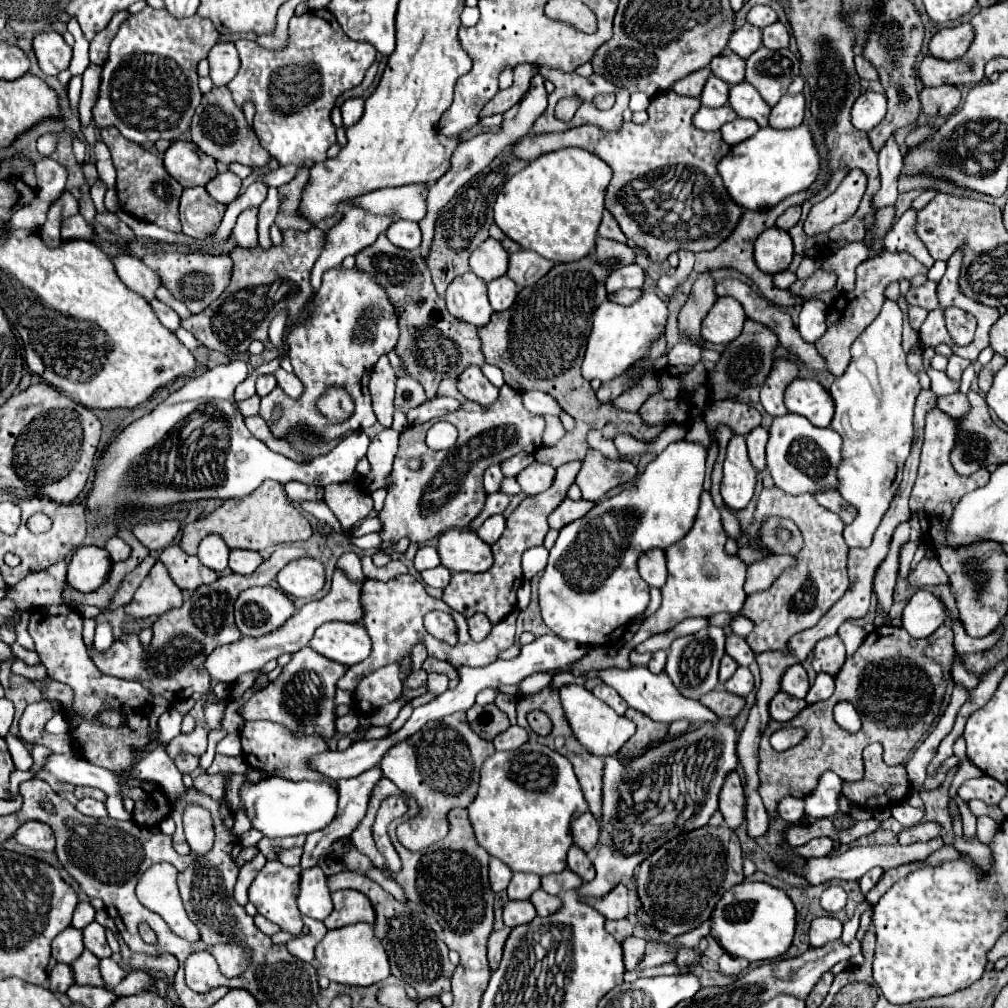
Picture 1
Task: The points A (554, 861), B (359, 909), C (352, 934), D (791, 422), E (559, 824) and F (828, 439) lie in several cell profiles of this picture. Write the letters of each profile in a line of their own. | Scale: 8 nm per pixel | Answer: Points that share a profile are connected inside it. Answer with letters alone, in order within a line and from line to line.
A E
B
C
D F

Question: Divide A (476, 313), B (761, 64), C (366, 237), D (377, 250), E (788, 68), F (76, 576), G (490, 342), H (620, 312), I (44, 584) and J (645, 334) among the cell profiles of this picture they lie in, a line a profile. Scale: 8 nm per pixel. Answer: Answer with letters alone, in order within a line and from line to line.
A
B E
C
D
F
G
H J
I

